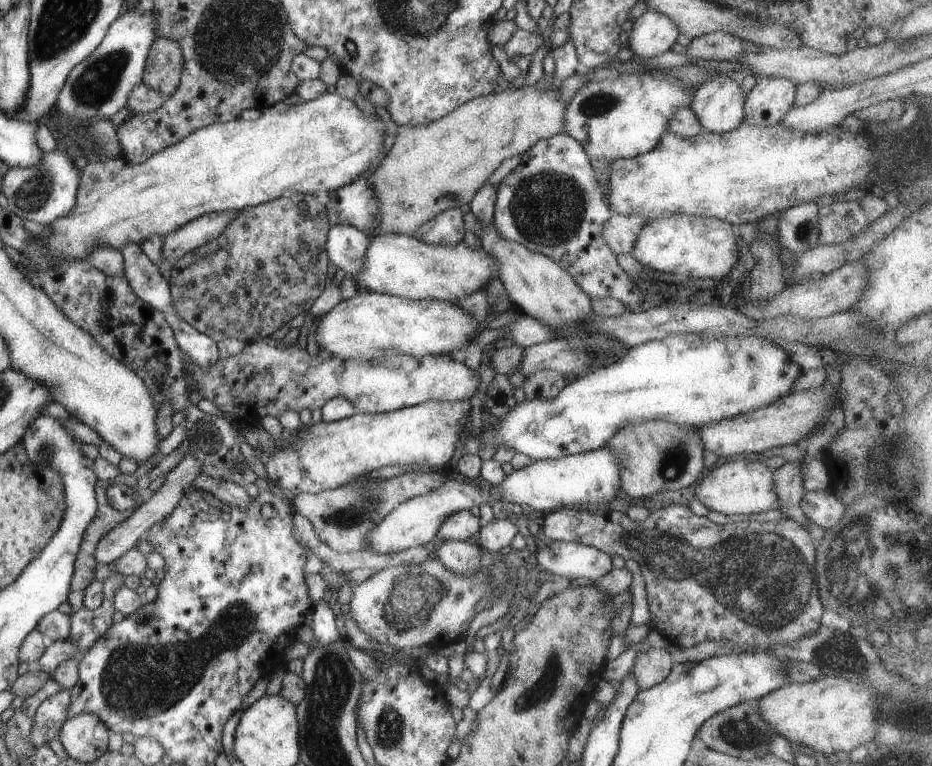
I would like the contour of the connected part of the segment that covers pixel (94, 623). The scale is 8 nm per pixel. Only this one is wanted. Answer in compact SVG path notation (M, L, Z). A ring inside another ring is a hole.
M110 573L103 581L102 588L104 598L98 608L88 610L86 607L79 608L70 618L70 634L68 640L74 645L76 654L75 662L79 662L83 653L89 651L92 645L105 635L107 628L113 622L113 596L123 584L120 573Z

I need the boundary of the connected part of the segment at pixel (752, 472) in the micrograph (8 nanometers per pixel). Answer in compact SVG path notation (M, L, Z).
M758 457L731 460L721 464L719 468L709 469L702 479L695 487L694 498L697 498L709 511L732 516L750 515L780 508L778 494L774 490L774 471Z

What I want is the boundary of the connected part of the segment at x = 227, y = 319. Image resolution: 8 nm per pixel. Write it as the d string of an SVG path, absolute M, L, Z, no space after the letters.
M293 193L254 205L253 207L246 207L236 212L236 216L216 238L174 260L168 286L172 306L182 322L191 326L197 333L205 334L208 338L211 338L212 342L217 343L223 339L235 338L247 344L256 342L259 338L269 337L274 331L277 331L301 313L307 314L313 302L321 294L325 284L328 282L326 279L326 269L329 265L329 260L325 253L324 245L331 225L328 222L326 208L323 206L322 200L322 197L315 193Z

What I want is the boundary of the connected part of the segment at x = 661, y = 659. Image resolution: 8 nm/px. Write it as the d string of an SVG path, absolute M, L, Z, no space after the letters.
M663 648L643 649L636 655L632 674L639 690L652 688L660 684L669 675L673 661L668 651Z

